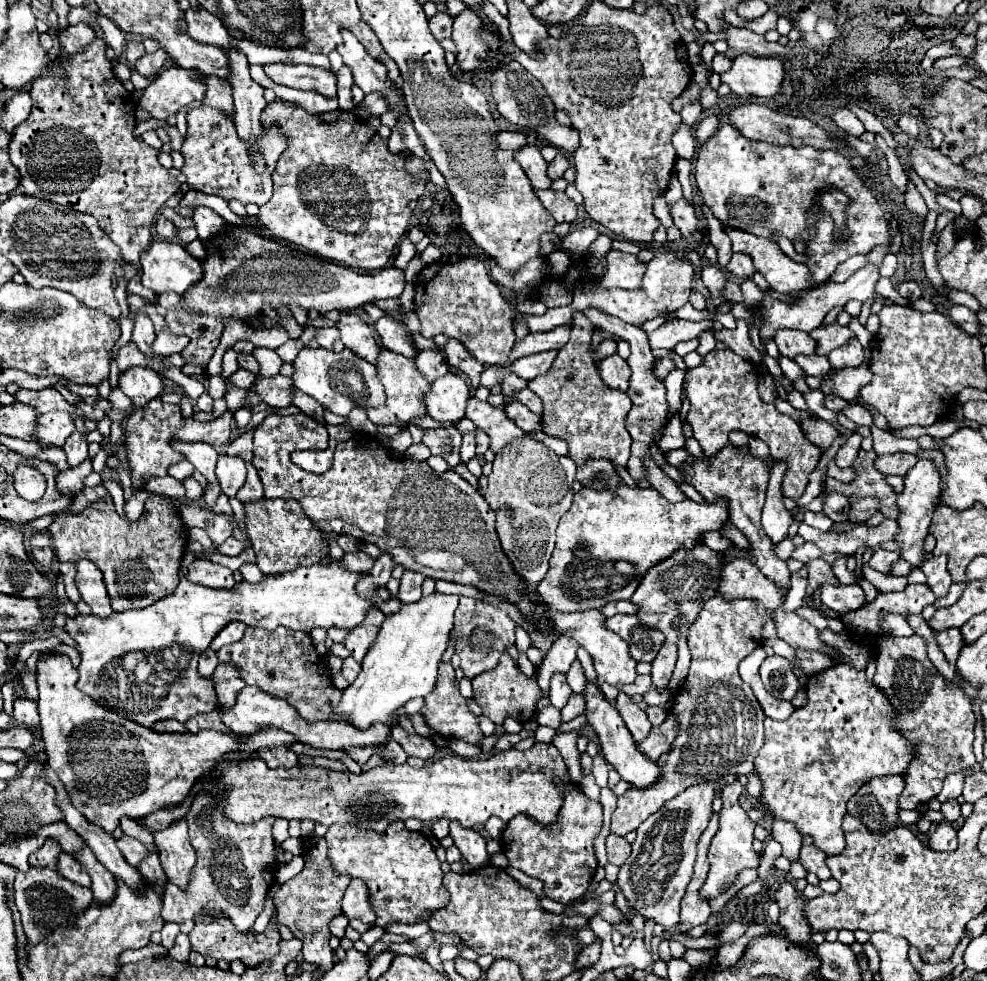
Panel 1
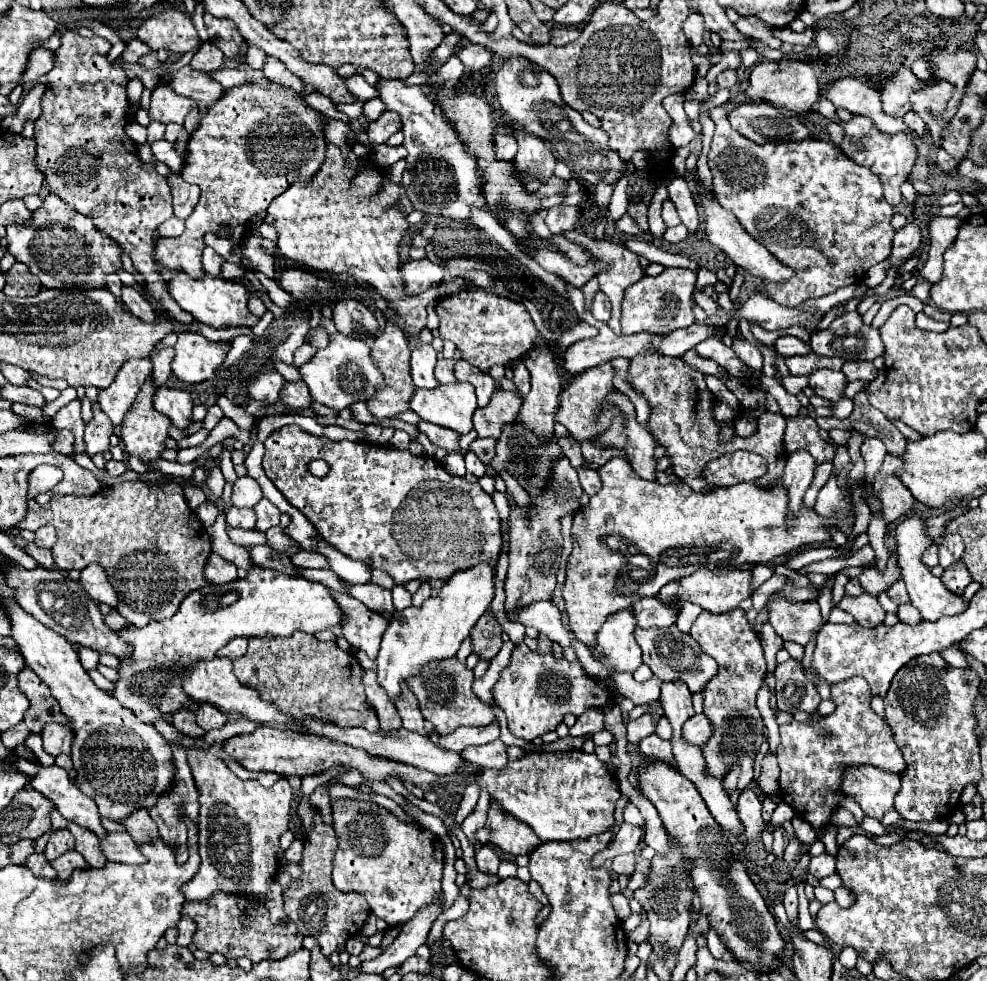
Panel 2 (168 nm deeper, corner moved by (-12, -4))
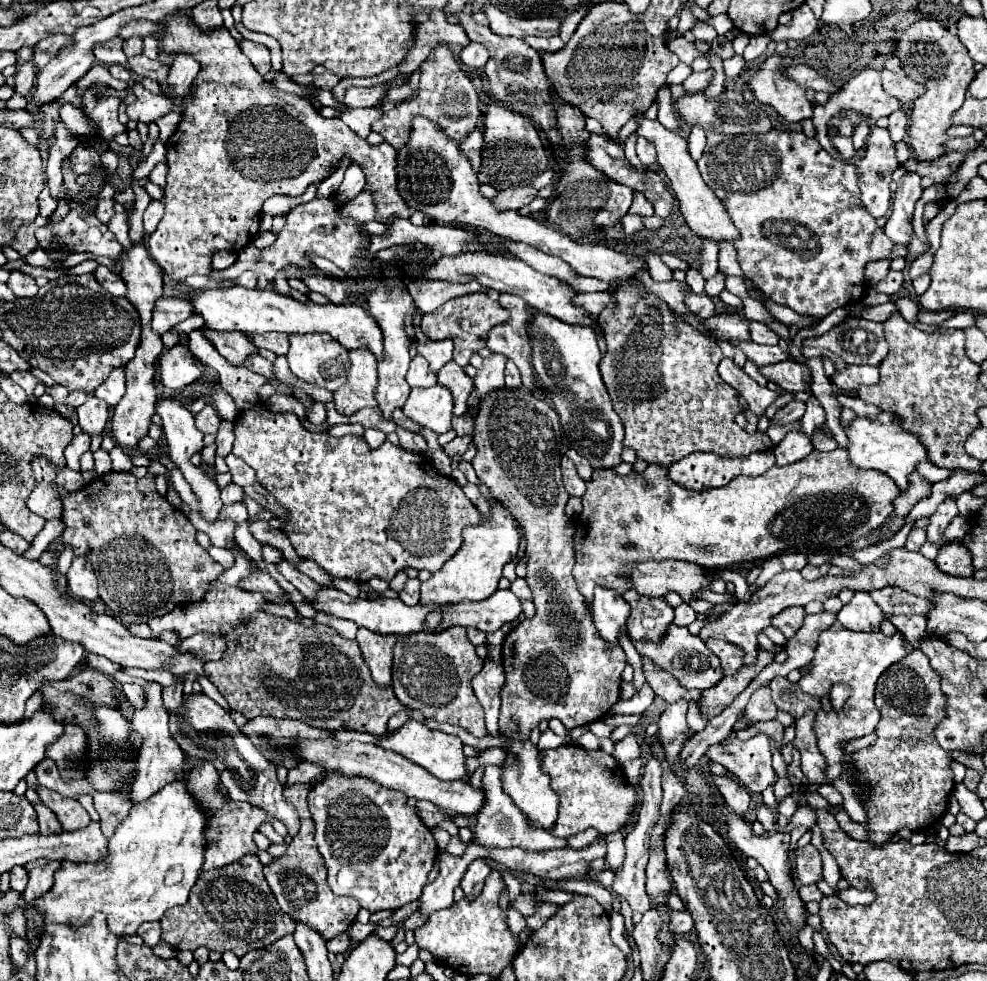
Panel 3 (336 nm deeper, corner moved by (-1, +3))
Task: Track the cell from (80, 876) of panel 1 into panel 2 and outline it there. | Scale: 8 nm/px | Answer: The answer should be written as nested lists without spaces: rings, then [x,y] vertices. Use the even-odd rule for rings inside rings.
[[[68,851],[68,853],[60,855],[58,859],[54,859],[52,867],[58,871],[56,883],[64,883],[64,881],[70,879],[72,871],[76,871],[76,869],[88,869],[88,863],[84,861],[82,855],[78,855],[78,851]]]

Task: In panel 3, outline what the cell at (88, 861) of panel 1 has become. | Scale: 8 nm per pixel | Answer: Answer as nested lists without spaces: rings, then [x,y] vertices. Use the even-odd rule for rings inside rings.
[[[39,784],[35,786],[35,792],[39,794],[41,802],[57,814],[59,822],[63,824],[63,830],[73,832],[73,830],[85,828],[91,822],[89,814],[83,810],[83,806],[77,800],[65,798],[65,796],[61,796],[61,794],[57,794],[57,792],[49,790],[49,788],[43,788]]]

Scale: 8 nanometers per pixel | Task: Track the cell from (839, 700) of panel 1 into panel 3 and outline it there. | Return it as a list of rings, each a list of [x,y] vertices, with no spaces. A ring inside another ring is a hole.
[[[835,684],[833,690],[831,690],[831,702],[833,702],[833,706],[835,706],[837,710],[841,710],[847,698],[849,698],[849,688],[843,686],[843,684]]]

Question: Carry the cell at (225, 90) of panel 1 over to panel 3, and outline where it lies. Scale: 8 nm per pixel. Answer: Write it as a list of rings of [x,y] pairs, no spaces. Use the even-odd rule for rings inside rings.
[[[143,54],[135,56],[133,60],[127,60],[127,66],[139,78],[151,78],[151,80],[157,80],[157,82],[163,82],[167,78],[167,72],[169,72],[169,66],[163,66],[157,60],[149,60]]]

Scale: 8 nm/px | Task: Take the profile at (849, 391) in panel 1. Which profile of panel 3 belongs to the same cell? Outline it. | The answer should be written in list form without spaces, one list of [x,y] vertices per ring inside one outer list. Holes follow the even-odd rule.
[[[783,360],[777,364],[761,366],[759,372],[767,378],[767,382],[775,382],[785,392],[803,392],[811,386],[809,366],[793,362],[793,360]]]

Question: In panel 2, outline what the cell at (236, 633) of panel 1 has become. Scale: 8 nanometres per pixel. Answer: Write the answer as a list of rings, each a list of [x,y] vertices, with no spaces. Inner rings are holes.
[[[232,639],[232,643],[224,645],[224,647],[218,651],[218,657],[236,659],[236,657],[244,655],[244,651],[246,651],[246,643],[248,643],[248,639]]]

